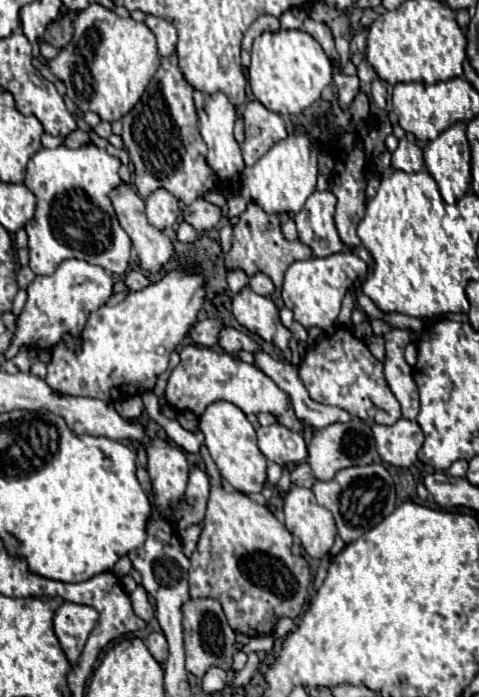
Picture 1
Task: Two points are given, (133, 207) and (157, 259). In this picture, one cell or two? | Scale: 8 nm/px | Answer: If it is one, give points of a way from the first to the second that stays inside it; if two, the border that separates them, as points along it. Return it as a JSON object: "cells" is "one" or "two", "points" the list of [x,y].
{"cells":"one","points":[[160,251]]}

